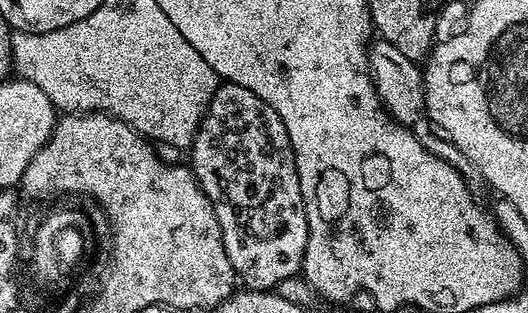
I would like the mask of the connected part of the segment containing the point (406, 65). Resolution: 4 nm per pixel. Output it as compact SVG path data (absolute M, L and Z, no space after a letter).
M379 38L370 45L367 67L371 74L371 80L375 83L375 93L379 96L380 105L392 121L411 129L411 133L437 158L456 166L462 165L464 159L457 150L457 146L433 131L423 97L423 73L420 65L414 60L405 58L405 54L401 54L401 50L397 50L389 42Z

